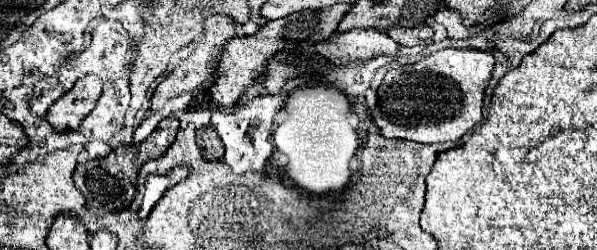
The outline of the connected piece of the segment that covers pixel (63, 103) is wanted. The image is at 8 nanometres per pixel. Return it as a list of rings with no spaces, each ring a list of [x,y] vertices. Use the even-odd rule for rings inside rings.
[[[84,76],[70,92],[66,92],[58,102],[54,102],[54,106],[50,106],[46,120],[50,126],[54,126],[54,130],[76,130],[82,118],[94,110],[100,94],[102,80],[98,76]]]

